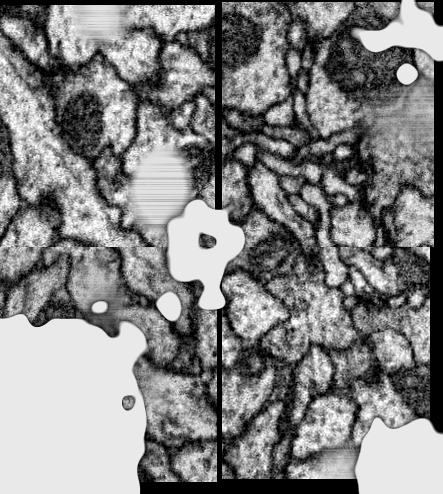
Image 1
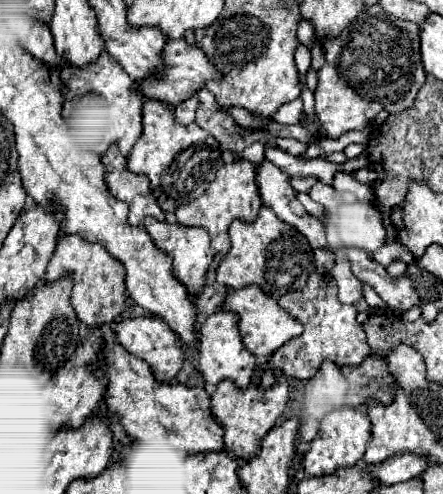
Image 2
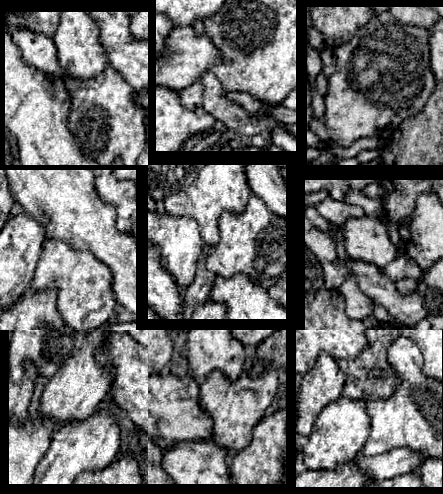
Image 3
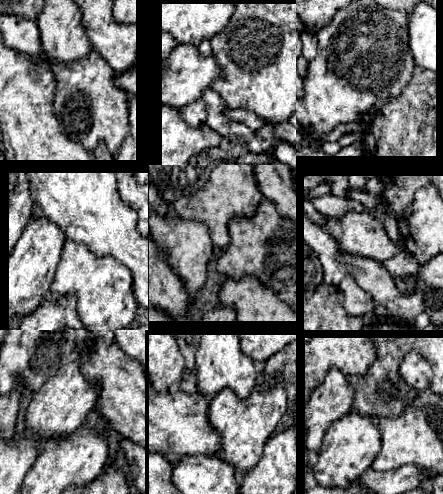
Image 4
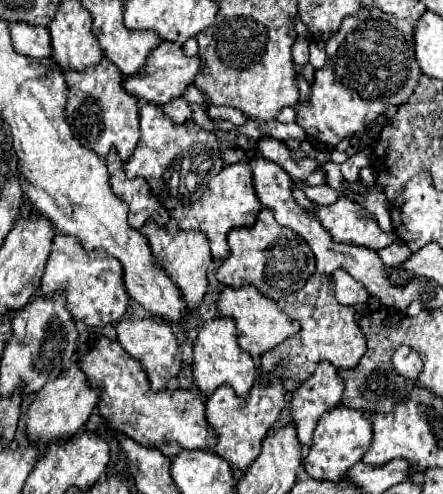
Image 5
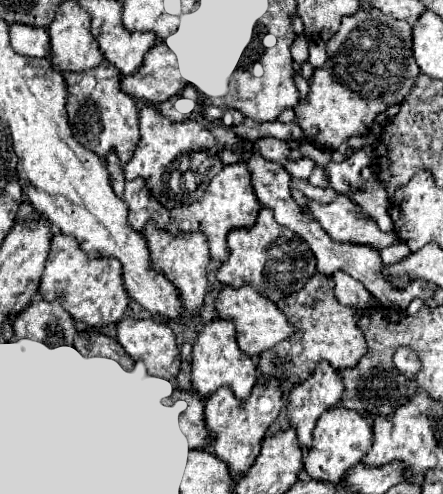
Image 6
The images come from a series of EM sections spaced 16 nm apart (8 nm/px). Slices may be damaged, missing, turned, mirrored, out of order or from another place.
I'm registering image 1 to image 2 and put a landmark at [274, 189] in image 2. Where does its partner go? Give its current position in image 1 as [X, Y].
[264, 190]

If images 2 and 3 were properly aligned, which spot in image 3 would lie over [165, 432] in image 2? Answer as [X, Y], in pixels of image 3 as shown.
[156, 421]

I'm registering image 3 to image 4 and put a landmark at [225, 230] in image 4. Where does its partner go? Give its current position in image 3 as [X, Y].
[215, 228]

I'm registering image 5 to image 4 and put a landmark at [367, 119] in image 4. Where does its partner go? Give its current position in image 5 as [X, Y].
[375, 128]

